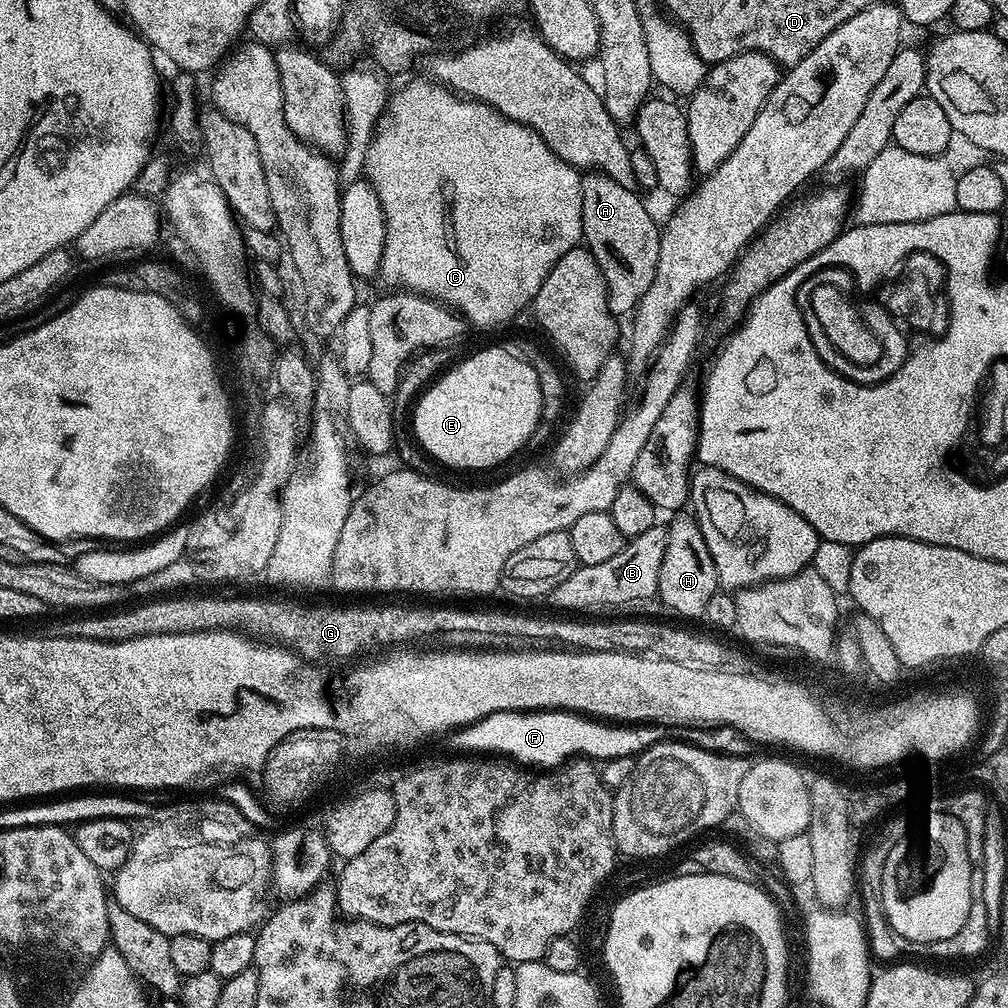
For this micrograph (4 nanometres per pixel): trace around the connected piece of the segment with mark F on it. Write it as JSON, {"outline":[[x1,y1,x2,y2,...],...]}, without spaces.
{"outline":[[567,710,559,712,495,712,445,737,452,754,499,754,532,768,550,770,573,758,600,762,616,757,636,757,656,744,665,743,664,724,617,724]]}

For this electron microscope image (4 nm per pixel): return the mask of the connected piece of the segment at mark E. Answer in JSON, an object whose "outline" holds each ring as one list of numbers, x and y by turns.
{"outline":[[484,348,460,365,449,367,435,382,424,389,410,416,410,428,414,440,436,460,452,468,492,468,508,460,542,424,542,390,538,386,538,374,520,356,504,348]]}

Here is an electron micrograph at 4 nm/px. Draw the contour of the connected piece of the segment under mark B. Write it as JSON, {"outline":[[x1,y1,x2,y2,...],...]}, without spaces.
{"outline":[[657,526,646,534,631,537,614,558,598,562,598,566,580,564,550,593,556,608,565,608,568,614,584,614,587,608,612,608,615,604,632,604,635,600,648,600,657,595,658,574,662,570,662,558,666,554,667,527]]}

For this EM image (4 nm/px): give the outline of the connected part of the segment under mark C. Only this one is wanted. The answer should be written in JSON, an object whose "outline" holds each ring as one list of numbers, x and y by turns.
{"outline":[[431,79,428,80,412,80,405,88,400,88,397,92,395,89,395,91,391,93,387,107,384,109,380,120,376,124,376,130,369,144,368,153,365,156,363,175,366,177,368,183,376,189,378,202,382,202,382,214,386,222,386,246,382,250,382,262,380,263,378,276,379,279,382,278,386,283,392,284,388,286,395,286,397,289,407,290,409,292,418,292,421,296,431,296,433,300,448,305,449,308,459,312,469,325,477,324,480,328,496,328,499,324,504,324,507,320,514,319,527,304,529,307,529,305,535,301,538,290,542,290,542,282,546,282,546,274,550,274,550,270,554,270,558,258,562,258,562,254,566,254,571,248,577,247,577,245,581,243,584,234,582,230,581,173,566,161,563,161,532,128,528,128,526,125,518,123,518,121,509,120,507,117,503,116,498,109,494,109,480,100,469,99,467,96,460,95,458,92,452,91,452,89,445,87,439,82,433,82]]}

